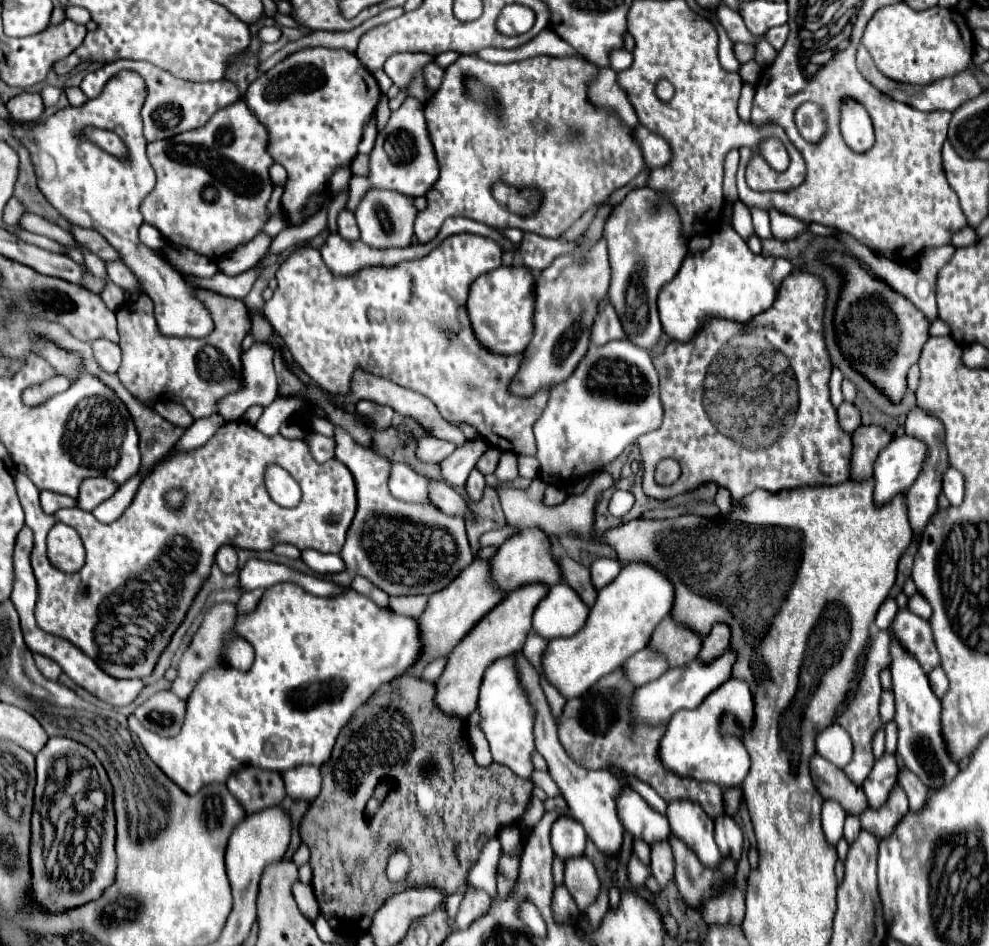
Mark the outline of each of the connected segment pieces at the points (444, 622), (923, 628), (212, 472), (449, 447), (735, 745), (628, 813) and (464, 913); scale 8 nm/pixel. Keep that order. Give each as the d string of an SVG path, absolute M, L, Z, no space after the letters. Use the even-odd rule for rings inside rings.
M475 560L471 566L467 566L447 588L435 592L429 596L429 604L425 612L419 616L419 636L421 636L421 654L419 660L405 672L405 676L419 678L425 666L437 658L447 656L455 644L487 614L503 594L491 584L489 578L489 562L487 560Z
M899 610L891 630L901 640L901 644L919 660L925 672L931 672L931 668L939 664L939 652L933 642L929 620L923 620L909 610Z
M243 420L227 422L207 444L195 450L171 450L143 478L129 508L111 524L101 524L91 512L83 512L77 508L63 508L55 514L45 514L39 506L39 490L35 488L35 484L31 484L31 480L21 472L15 474L15 484L21 506L25 510L25 524L29 524L35 538L31 564L39 590L39 600L35 604L37 626L49 634L73 642L79 650L93 658L101 670L115 678L143 678L151 674L159 654L171 640L171 634L181 624L203 580L209 576L215 552L223 544L261 552L271 550L275 544L289 542L295 544L299 550L315 548L319 552L339 552L345 542L345 532L353 520L357 500L353 476L345 466L341 466L339 460L333 458L325 464L317 464L303 440L289 440L281 434L263 436L257 428L245 424ZM271 462L283 466L301 486L303 496L299 506L283 508L269 498L263 484L263 470ZM171 488L183 492L183 504L177 510L173 510L165 500ZM329 518L337 518L335 524L331 524ZM57 522L75 528L85 544L85 564L77 572L61 572L47 558L45 538L51 526L55 526ZM131 580L141 580L149 586L125 586Z
M425 434L417 442L417 458L421 462L429 462L429 464L439 464L439 460L445 460L453 450L455 450L455 444L451 444L447 440L439 440L429 434Z
M729 678L725 684L713 690L711 696L707 696L697 708L679 710L671 718L671 724L667 724L667 730L659 742L659 762L663 764L663 768L683 778L713 782L721 788L741 786L743 778L749 772L749 754L739 738L725 736L719 730L719 716L723 712L731 712L743 724L753 722L753 696L745 682Z
M625 786L617 798L617 812L619 820L629 834L635 838L645 840L647 844L667 840L669 836L669 822L667 816L655 812L637 792Z
M469 888L461 900L461 906L459 906L459 912L455 918L455 926L459 930L467 928L475 918L479 918L483 912L487 912L489 904L491 904L491 896L487 892Z

